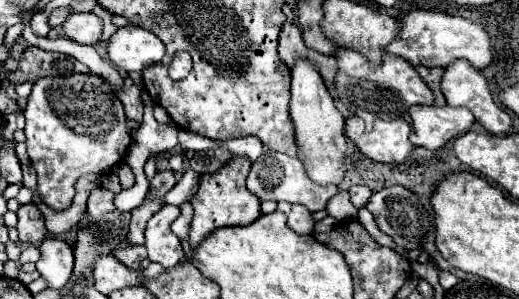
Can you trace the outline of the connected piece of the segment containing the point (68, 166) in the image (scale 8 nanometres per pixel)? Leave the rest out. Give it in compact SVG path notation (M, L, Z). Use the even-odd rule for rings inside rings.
M71 74L67 78L39 78L33 84L33 92L23 110L27 120L25 136L27 136L27 152L33 168L37 170L37 194L53 210L67 210L71 206L75 194L75 182L79 176L95 172L107 174L111 166L115 166L123 152L131 144L131 134L125 126L127 118L123 112L123 104L117 98L115 90L101 80L97 74Z

